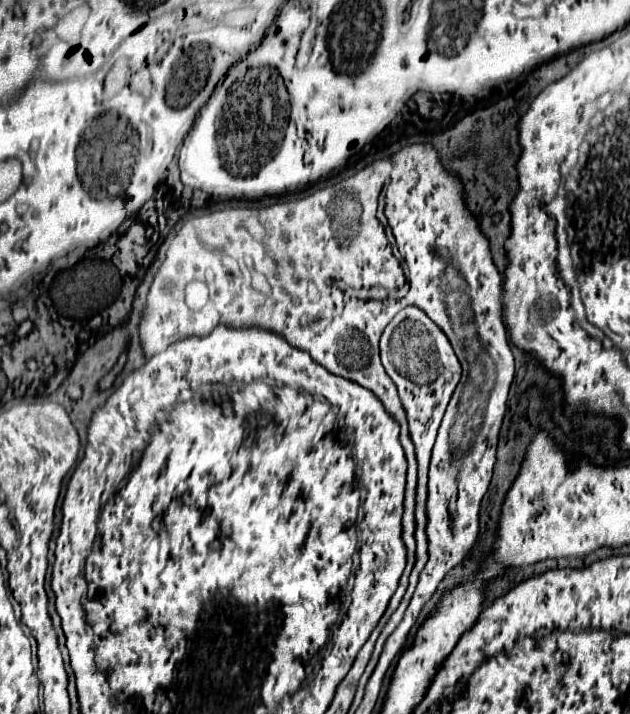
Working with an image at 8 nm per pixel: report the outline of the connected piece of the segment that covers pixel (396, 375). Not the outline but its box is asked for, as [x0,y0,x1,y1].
[381,305,461,517]

